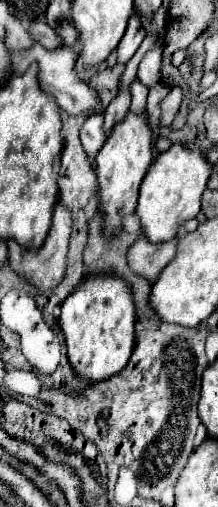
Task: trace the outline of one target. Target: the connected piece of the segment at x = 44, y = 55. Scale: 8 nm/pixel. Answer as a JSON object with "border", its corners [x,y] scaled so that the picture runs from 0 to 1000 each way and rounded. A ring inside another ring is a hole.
{"border":[[[174,83],[156,87],[156,118],[147,118],[147,122],[165,122],[179,138],[193,140],[193,146],[174,150],[183,152],[183,166],[193,166],[183,174],[193,174],[211,185],[248,189],[257,201],[266,201],[266,209],[275,209],[294,221],[330,225],[330,229],[349,229],[349,225],[367,225],[367,221],[431,221],[431,209],[440,209],[440,201],[450,201],[440,178],[413,174],[394,162],[376,162],[376,158],[349,150],[349,142],[339,142],[349,114],[358,114],[358,107],[339,103],[339,95],[248,95],[248,99],[220,99],[220,95],[202,95],[202,91],[174,87]]]}

